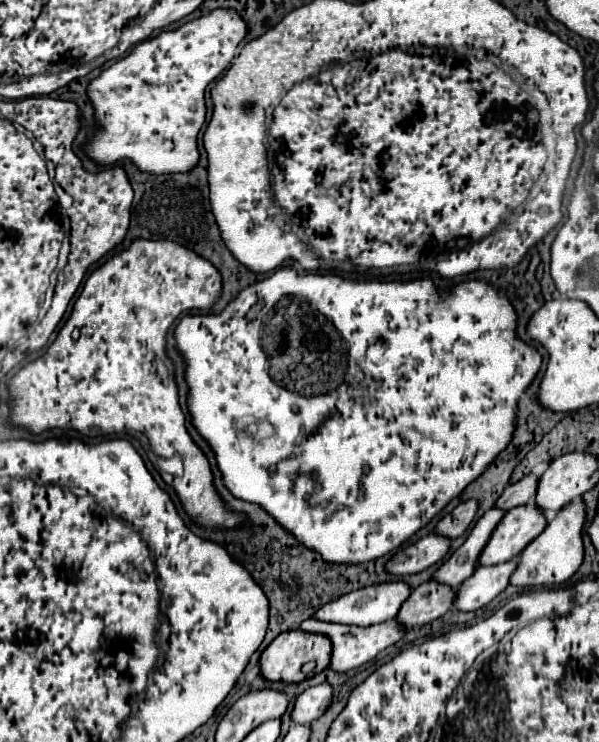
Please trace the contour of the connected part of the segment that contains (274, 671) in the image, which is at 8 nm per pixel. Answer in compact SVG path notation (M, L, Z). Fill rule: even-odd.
M302 629L280 633L268 649L262 653L262 675L270 681L286 681L286 683L300 683L306 677L314 677L316 673L324 671L330 663L332 643L326 635L320 633L306 633Z

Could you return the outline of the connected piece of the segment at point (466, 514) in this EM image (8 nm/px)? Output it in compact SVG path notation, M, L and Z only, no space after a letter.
M468 499L464 503L460 503L452 513L448 513L446 517L440 519L440 523L436 527L436 533L446 535L450 539L460 537L470 527L476 511L478 511L478 501L476 499Z

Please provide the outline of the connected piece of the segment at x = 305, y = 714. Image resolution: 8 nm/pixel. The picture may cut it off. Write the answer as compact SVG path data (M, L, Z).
M328 683L308 687L296 699L296 705L294 705L294 711L292 711L292 721L308 725L314 719L322 717L322 713L330 707L330 703L332 703L332 687Z

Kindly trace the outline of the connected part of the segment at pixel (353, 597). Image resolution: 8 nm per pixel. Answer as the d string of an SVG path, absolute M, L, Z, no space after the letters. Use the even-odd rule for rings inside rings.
M386 581L386 583L370 585L366 589L358 589L354 593L348 593L346 597L340 597L338 601L318 609L318 613L314 617L320 621L368 627L368 625L384 623L386 619L394 619L402 607L402 603L406 601L406 597L410 597L410 593L412 593L412 587L406 581Z

